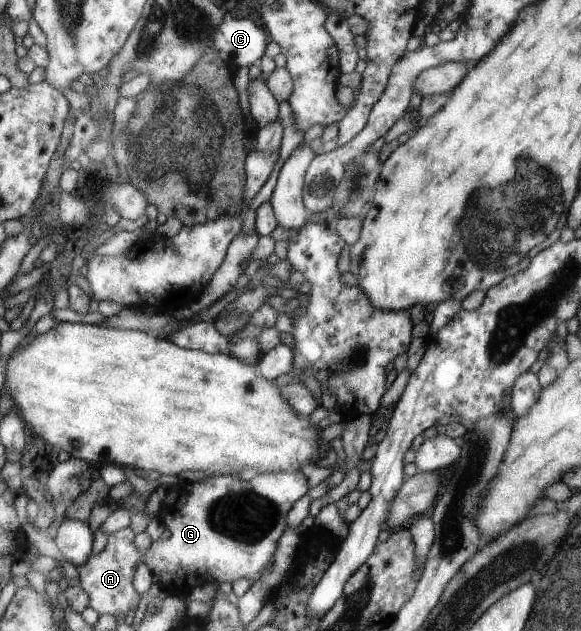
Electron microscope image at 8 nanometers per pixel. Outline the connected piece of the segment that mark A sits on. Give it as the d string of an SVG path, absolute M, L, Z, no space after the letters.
M129 526L108 534L104 548L96 554L90 554L84 563L77 567L81 588L88 596L88 607L97 611L99 615L126 615L135 611L130 608L137 605L140 595L132 587L132 575L136 566L142 561L133 544L135 534Z

